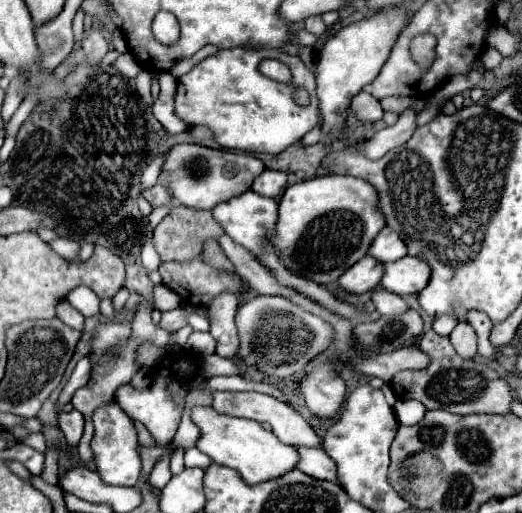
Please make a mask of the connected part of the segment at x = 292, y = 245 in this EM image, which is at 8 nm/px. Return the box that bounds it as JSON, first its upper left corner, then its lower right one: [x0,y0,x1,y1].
[268,175,384,285]

